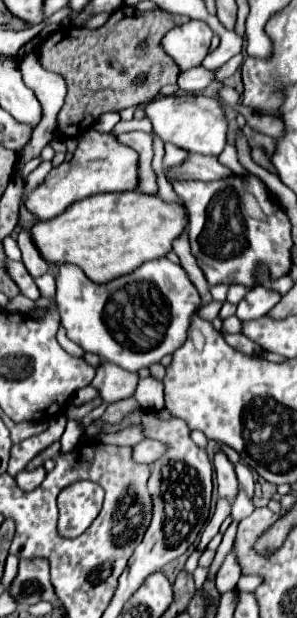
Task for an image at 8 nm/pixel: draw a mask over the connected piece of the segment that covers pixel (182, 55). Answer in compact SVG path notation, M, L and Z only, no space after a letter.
M191 19L185 25L173 27L161 39L161 47L167 51L169 57L177 63L181 71L199 67L209 53L213 31L207 23Z

